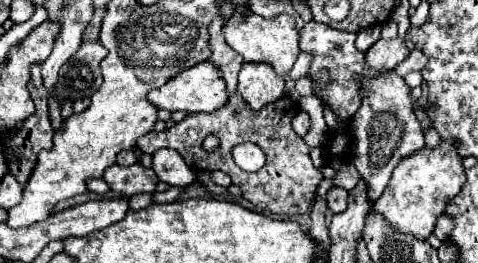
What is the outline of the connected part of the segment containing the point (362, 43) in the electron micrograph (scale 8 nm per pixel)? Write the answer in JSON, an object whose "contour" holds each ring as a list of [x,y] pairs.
{"contour":[[[379,25],[359,31],[359,33],[357,33],[357,41],[355,41],[357,49],[359,49],[361,53],[365,53],[365,51],[375,43],[375,41],[379,41],[379,37],[381,37],[379,33],[381,33],[381,27],[379,27]]]}

